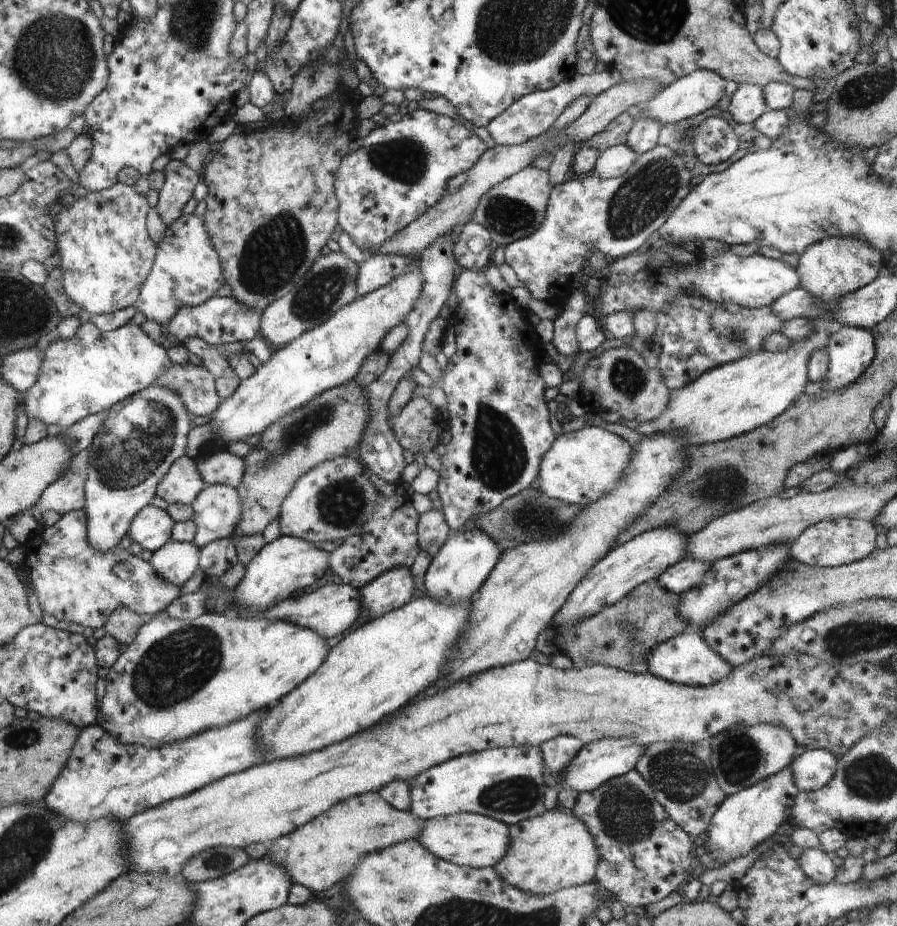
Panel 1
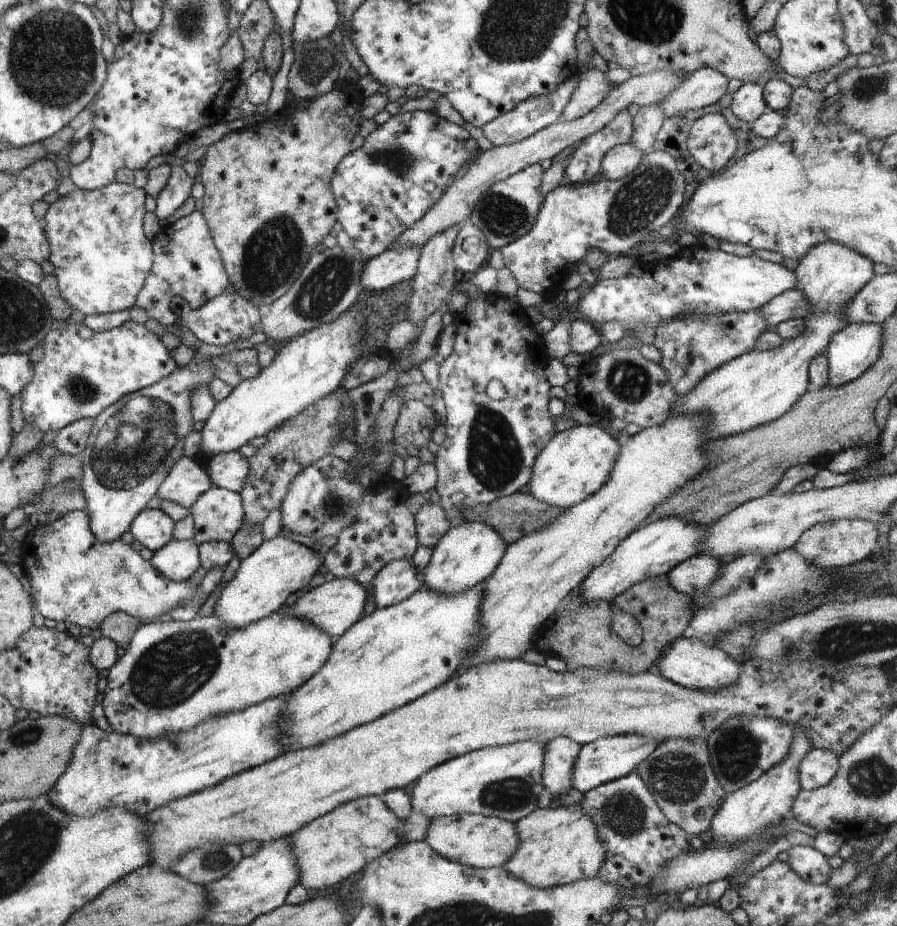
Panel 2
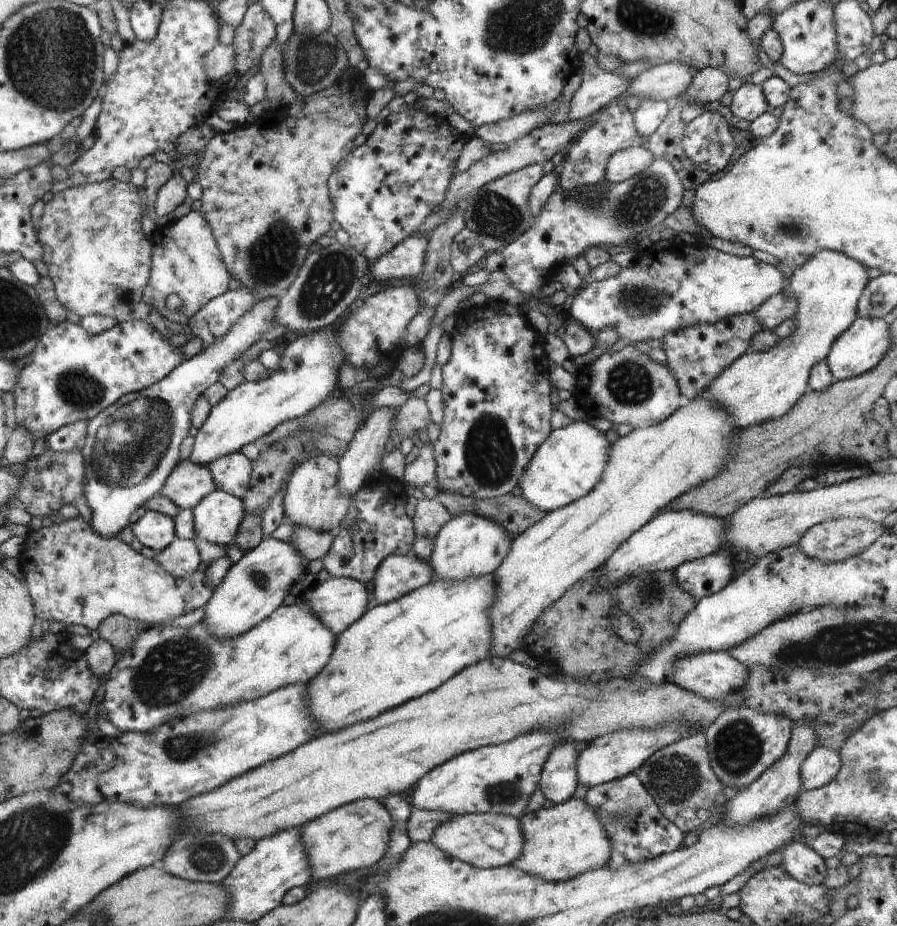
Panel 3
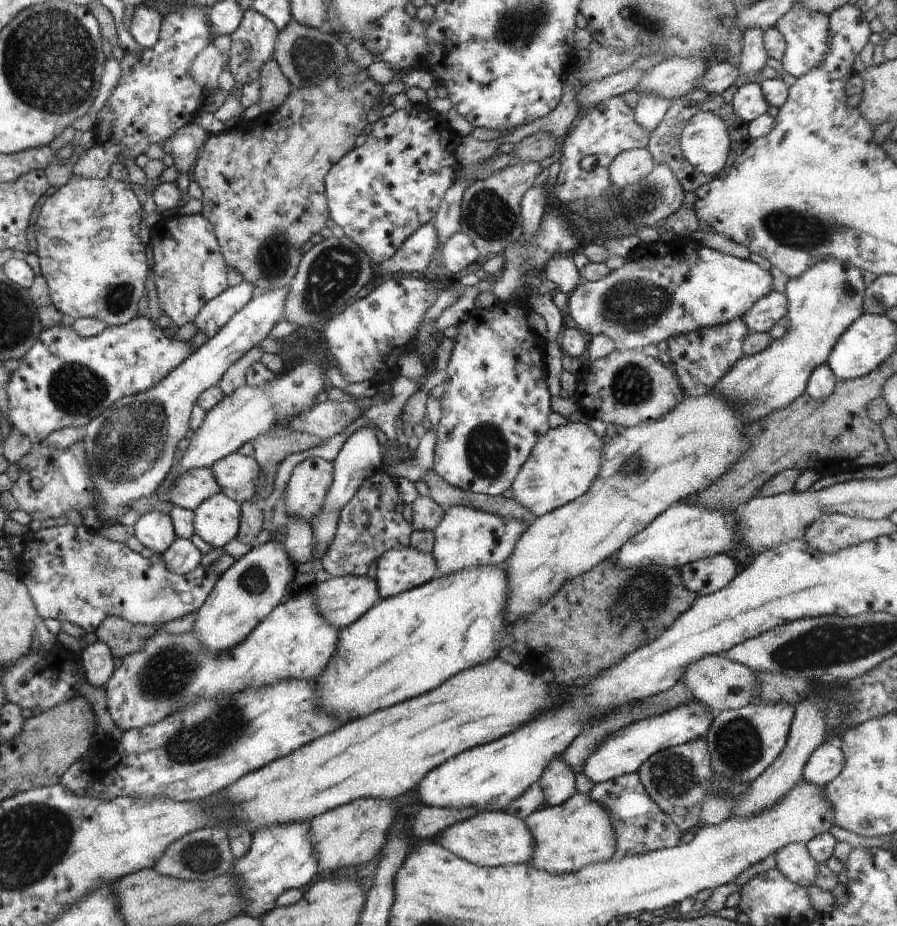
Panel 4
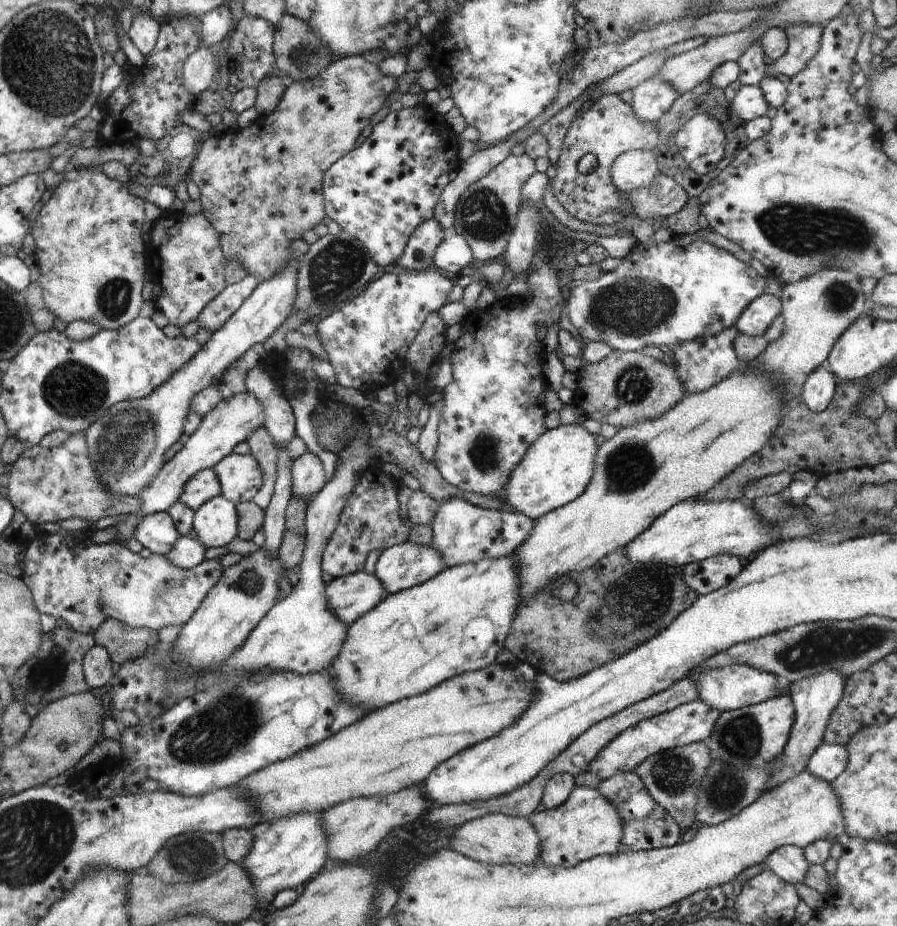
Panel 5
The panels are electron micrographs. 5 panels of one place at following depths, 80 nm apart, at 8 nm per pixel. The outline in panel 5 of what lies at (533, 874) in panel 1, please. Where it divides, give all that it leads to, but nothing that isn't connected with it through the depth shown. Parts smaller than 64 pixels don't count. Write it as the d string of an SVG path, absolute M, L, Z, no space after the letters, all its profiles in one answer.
M575 785L570 796L553 809L532 813L529 818L541 839L541 860L545 865L570 868L598 855L619 852L623 835L620 817L598 789Z

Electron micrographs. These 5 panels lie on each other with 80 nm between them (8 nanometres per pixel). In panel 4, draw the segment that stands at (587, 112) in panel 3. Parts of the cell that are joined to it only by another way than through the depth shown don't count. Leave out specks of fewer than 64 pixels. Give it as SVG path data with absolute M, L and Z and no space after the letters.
M631 67L628 70L606 76L606 78L590 80L582 88L582 92L577 94L578 102L582 106L582 113L614 96L621 96L628 91L638 91L638 84L645 74L646 72Z

